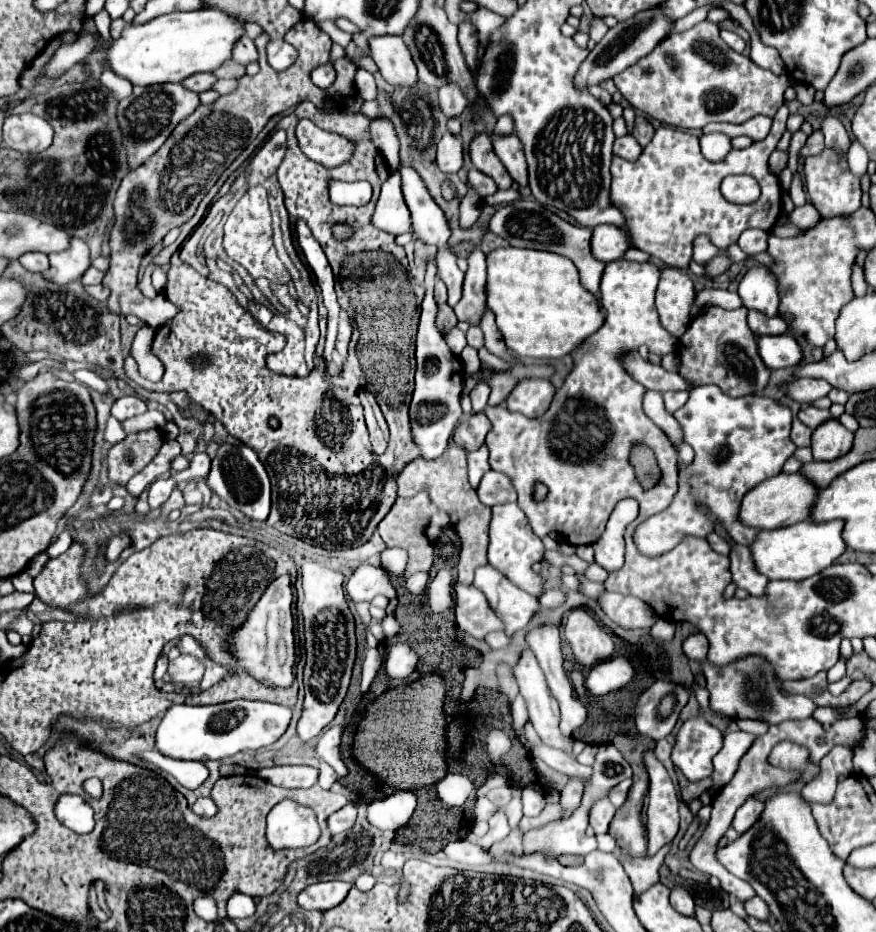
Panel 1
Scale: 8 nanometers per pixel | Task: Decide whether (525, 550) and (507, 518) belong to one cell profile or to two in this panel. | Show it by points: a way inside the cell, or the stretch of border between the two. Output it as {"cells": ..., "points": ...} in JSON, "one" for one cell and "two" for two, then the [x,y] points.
{"cells":"one","points":[[530,547]]}

